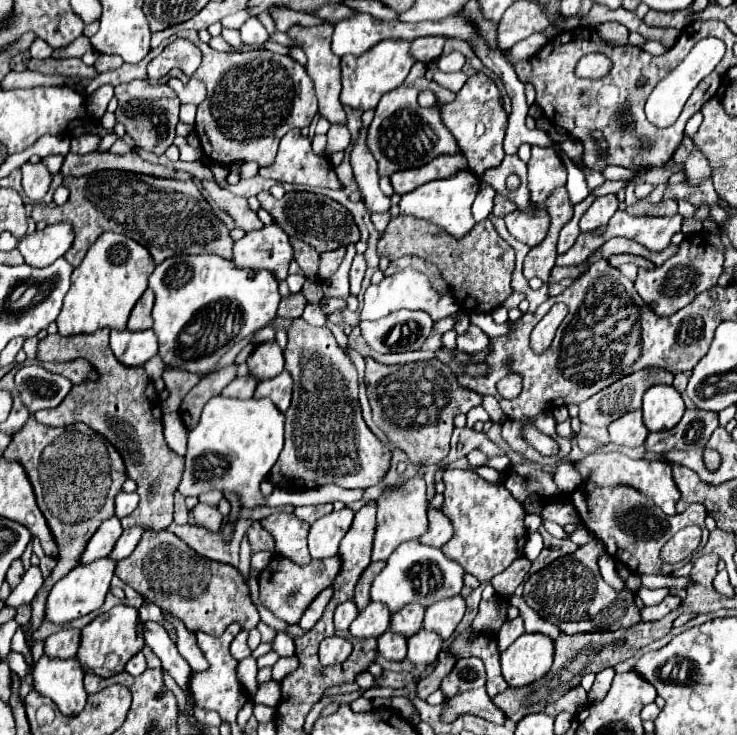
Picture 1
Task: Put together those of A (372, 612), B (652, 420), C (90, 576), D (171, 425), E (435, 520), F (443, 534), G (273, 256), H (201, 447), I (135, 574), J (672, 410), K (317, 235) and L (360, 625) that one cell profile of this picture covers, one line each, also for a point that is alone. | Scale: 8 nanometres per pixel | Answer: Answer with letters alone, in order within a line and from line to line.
A L
B J
C
D
E F
G
H
I
K

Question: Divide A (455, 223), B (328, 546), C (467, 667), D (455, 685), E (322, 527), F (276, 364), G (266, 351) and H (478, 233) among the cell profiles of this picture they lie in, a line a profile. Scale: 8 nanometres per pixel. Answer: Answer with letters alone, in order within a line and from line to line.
A
B E
C D
F G
H

